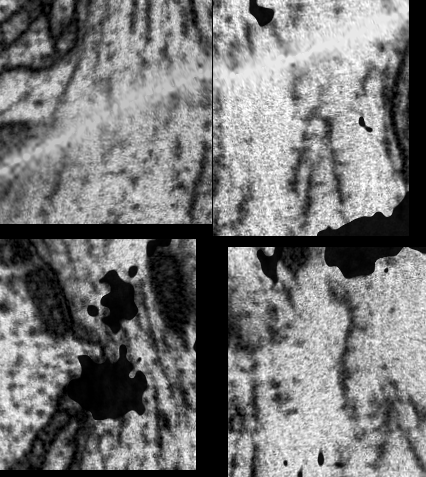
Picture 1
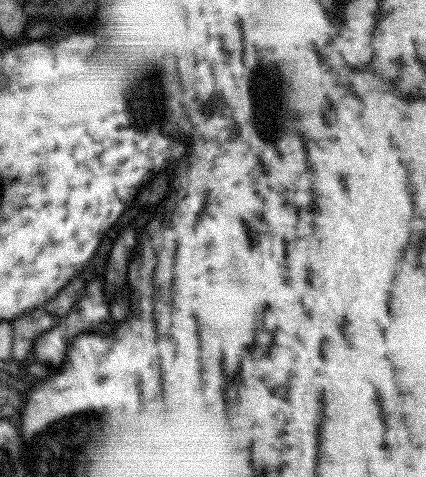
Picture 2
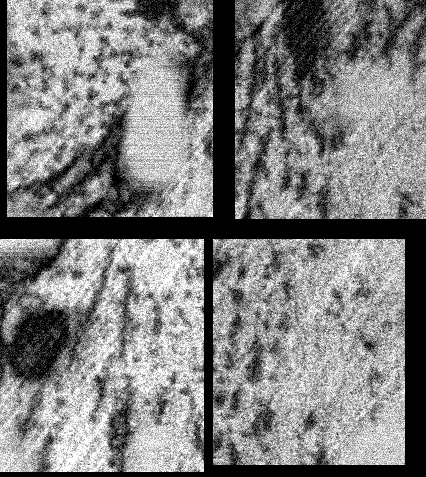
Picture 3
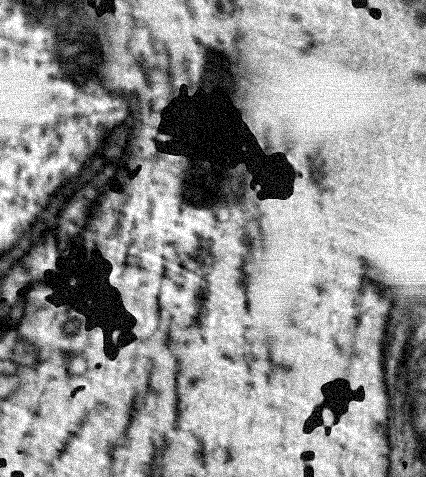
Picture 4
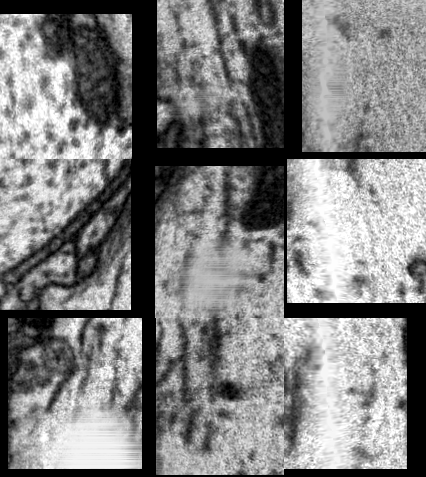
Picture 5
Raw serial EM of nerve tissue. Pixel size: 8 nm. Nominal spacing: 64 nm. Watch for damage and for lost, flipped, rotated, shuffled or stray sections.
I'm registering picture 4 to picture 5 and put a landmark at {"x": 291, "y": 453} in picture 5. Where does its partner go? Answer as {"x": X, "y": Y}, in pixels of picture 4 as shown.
{"x": 278, "y": 446}

